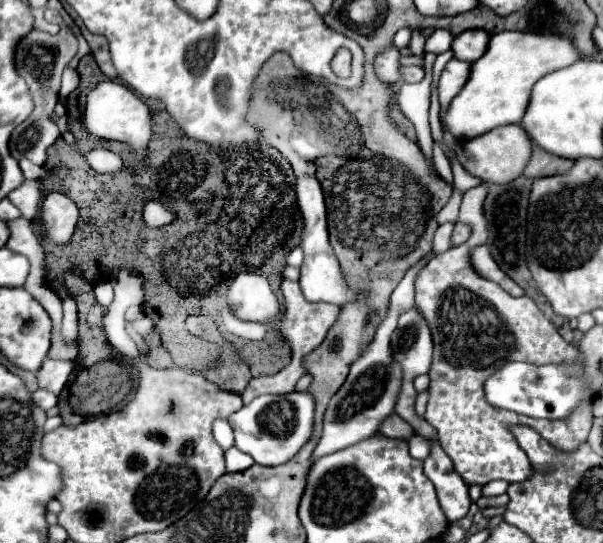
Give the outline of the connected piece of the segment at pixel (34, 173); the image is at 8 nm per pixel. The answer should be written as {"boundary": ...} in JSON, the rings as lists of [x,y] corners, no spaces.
{"boundary":[[[26,158],[19,161],[19,166],[26,179],[40,179],[40,177],[46,175],[44,167],[40,167],[40,165],[36,165]]]}

